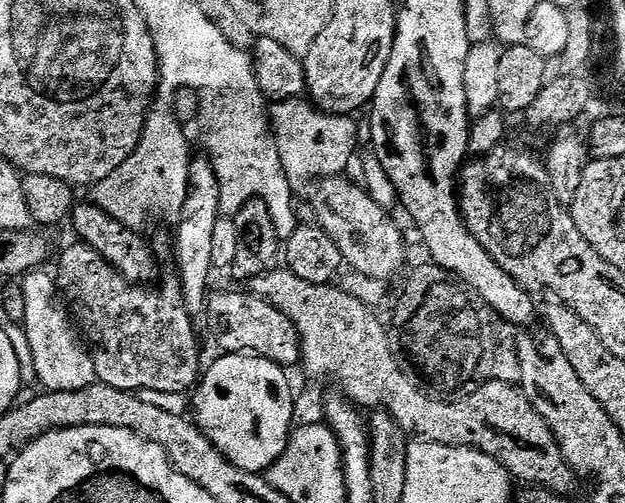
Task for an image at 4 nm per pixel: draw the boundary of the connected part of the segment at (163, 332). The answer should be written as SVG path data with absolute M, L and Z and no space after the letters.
M75 244L68 246L58 257L56 284L94 358L95 378L103 385L124 389L128 393L160 391L185 394L193 390L200 380L198 333L194 330L197 329L196 323L189 315L179 278L171 275L159 289L131 284L92 246Z

